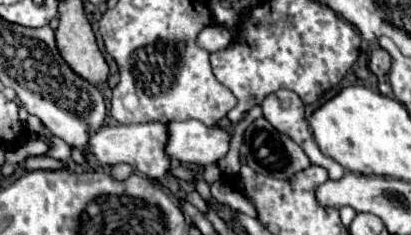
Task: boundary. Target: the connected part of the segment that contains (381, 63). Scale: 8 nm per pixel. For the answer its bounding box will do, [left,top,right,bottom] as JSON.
[369,47,391,77]

